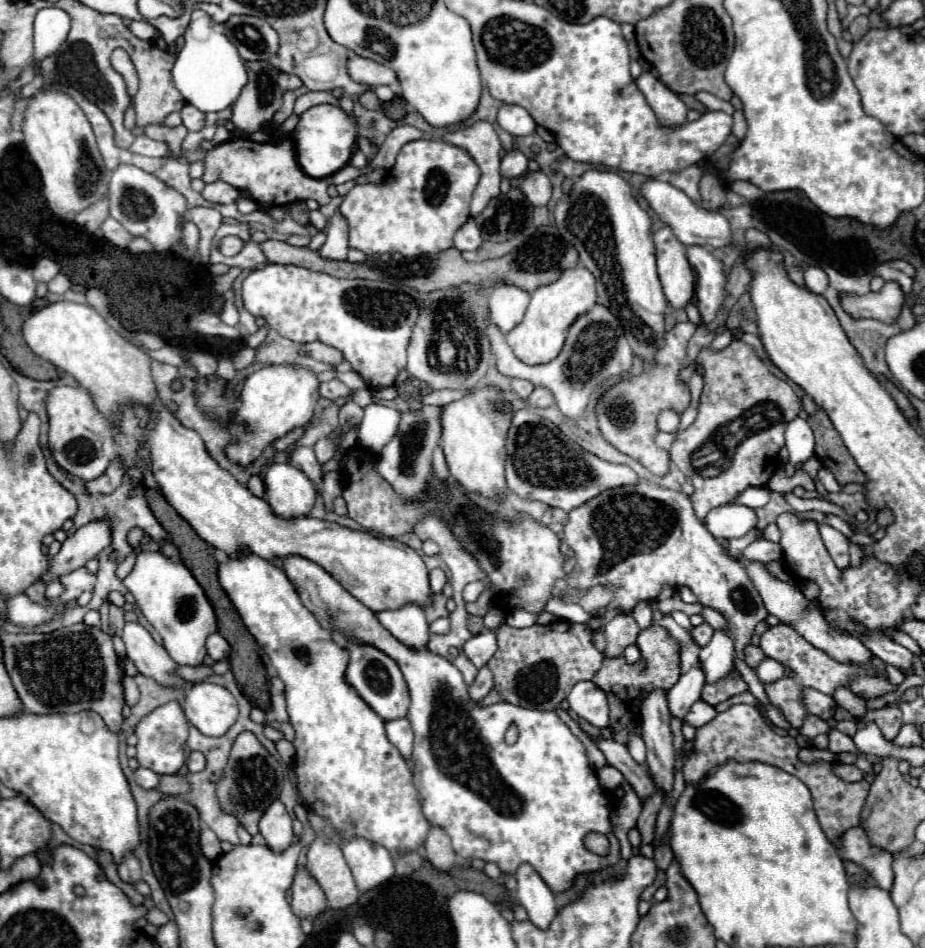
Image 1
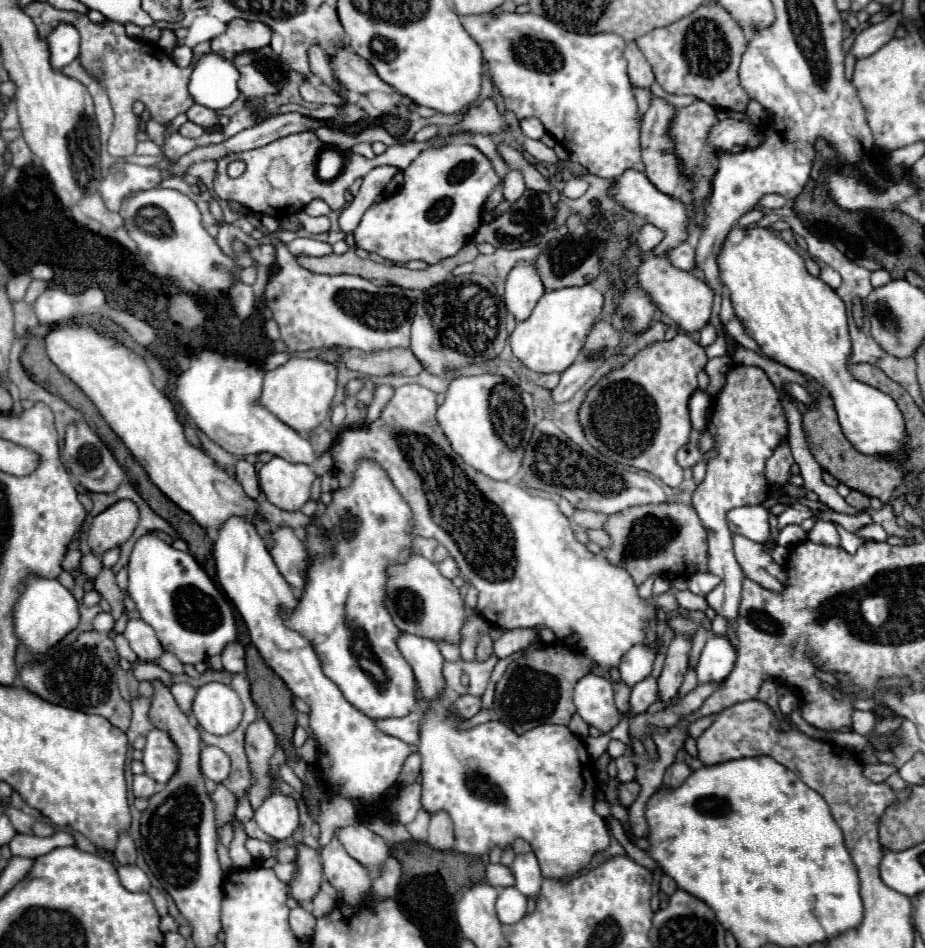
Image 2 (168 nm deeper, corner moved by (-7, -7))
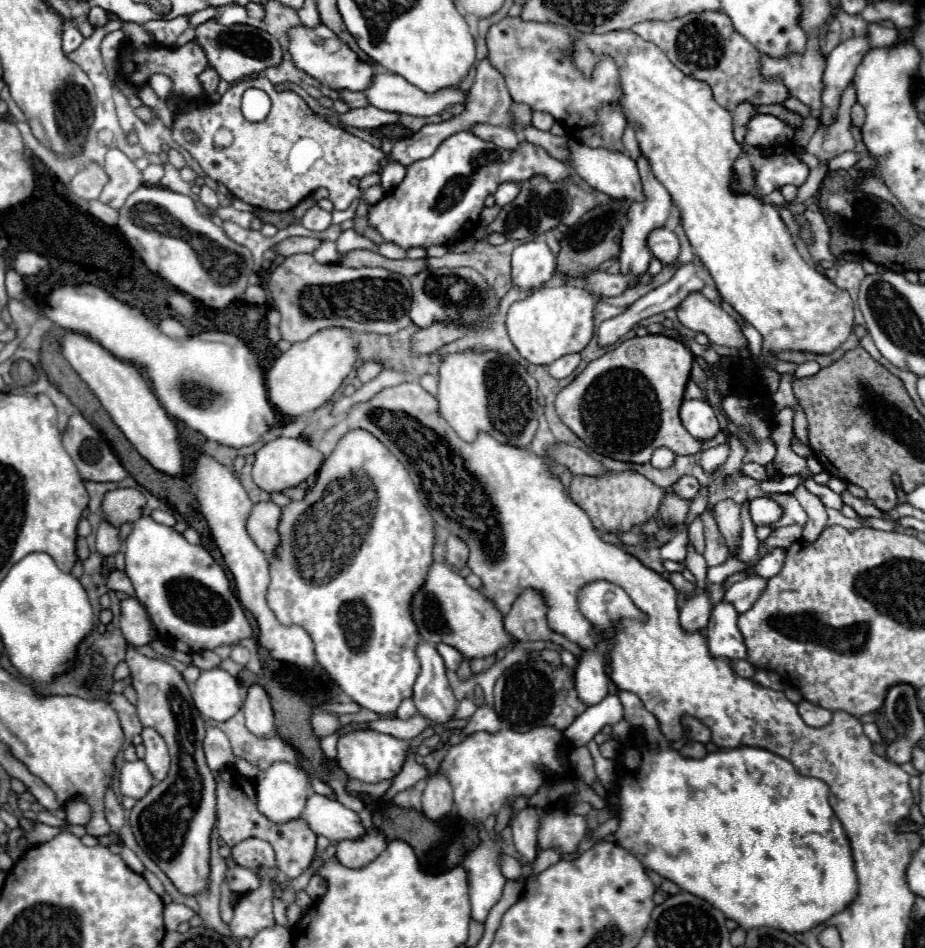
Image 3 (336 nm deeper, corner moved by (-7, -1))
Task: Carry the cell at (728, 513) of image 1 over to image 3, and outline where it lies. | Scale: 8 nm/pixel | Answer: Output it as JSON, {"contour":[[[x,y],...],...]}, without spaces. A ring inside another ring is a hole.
{"contour":[[[756,497],[756,499],[752,499],[748,503],[748,509],[750,509],[752,523],[756,527],[760,527],[760,525],[772,525],[782,515],[782,509],[778,507],[778,503],[774,499],[768,499],[768,497]]]}

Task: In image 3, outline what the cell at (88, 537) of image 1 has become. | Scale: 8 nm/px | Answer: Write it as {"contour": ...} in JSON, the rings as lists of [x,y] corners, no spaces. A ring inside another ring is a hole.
{"contour":[[[138,489],[108,491],[102,501],[104,521],[108,521],[114,527],[120,527],[122,523],[138,521],[142,515],[144,503],[146,503],[146,499]]]}

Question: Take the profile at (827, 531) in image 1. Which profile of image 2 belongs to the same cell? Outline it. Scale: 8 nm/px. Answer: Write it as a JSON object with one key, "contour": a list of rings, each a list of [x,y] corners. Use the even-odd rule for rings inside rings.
{"contour":[[[816,519],[812,531],[808,533],[808,539],[812,539],[814,543],[822,543],[822,545],[840,545],[840,537],[836,531],[836,525],[832,521],[824,521],[824,519]]]}

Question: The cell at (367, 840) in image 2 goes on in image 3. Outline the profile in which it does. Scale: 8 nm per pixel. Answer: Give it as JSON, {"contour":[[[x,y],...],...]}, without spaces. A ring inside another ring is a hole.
{"contour":[[[316,793],[308,797],[302,819],[312,827],[316,835],[324,835],[332,843],[342,839],[360,839],[368,833],[358,813]]]}

